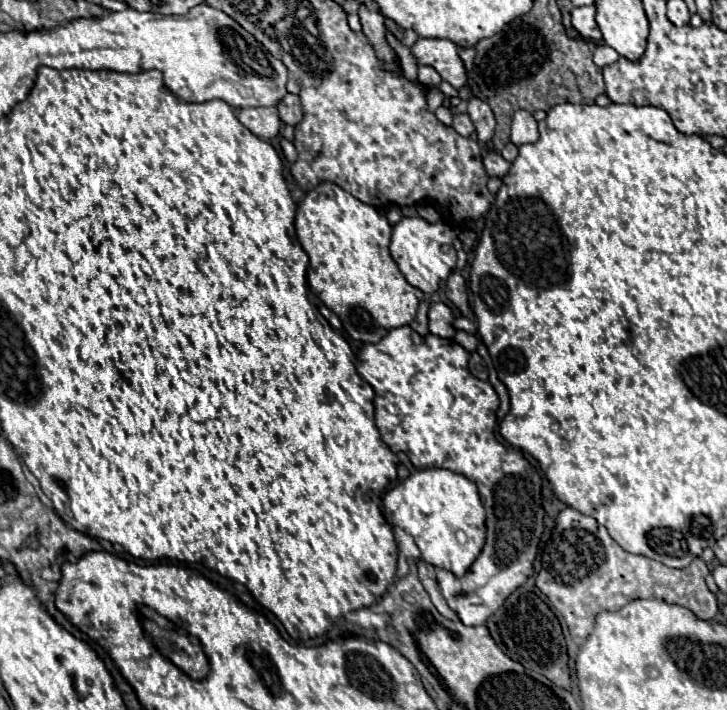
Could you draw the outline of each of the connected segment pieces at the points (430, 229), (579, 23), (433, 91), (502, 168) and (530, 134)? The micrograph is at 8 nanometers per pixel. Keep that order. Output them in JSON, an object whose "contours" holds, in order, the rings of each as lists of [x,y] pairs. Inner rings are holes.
{"contours":[[[[404,217],[400,223],[394,225],[390,255],[412,287],[432,295],[456,267],[456,253],[452,249],[452,239],[456,239],[456,231],[446,223],[430,225],[422,217]],[[442,245],[448,245],[450,251],[442,251]]],[[[594,5],[572,9],[572,25],[584,39],[594,41],[594,43],[602,41],[602,33],[596,23],[596,7]]],[[[437,87],[430,88],[427,93],[428,109],[435,112],[435,110],[442,105],[444,101],[443,94],[438,90]]],[[[488,151],[486,155],[484,155],[484,167],[486,167],[486,173],[490,175],[490,177],[504,177],[506,173],[508,173],[508,169],[510,169],[510,163],[498,153],[498,151]]],[[[516,111],[512,117],[512,143],[524,145],[524,143],[536,143],[538,141],[538,127],[536,119],[530,111]]]]}

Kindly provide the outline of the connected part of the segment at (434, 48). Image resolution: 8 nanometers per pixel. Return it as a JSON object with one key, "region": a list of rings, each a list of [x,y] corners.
{"region":[[[418,39],[412,47],[412,55],[418,63],[434,67],[454,89],[462,89],[468,83],[464,61],[450,39]]]}

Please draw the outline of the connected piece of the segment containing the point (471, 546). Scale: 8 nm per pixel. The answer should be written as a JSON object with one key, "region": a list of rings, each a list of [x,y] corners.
{"region":[[[438,467],[414,469],[398,487],[384,495],[384,509],[392,515],[392,525],[410,533],[420,547],[422,559],[434,567],[444,567],[462,577],[484,545],[484,507],[476,485],[460,473]]]}

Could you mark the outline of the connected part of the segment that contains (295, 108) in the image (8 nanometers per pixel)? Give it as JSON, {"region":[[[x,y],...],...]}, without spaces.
{"region":[[[286,95],[282,99],[282,103],[278,105],[278,111],[280,111],[280,119],[286,123],[286,125],[296,125],[300,123],[300,119],[304,117],[304,109],[302,109],[302,103],[300,103],[300,97],[298,95]]]}

